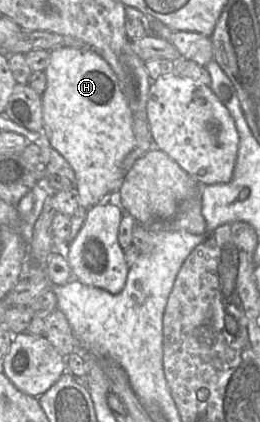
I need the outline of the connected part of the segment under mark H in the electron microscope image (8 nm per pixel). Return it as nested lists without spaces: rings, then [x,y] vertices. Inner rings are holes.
[[[63,47],[50,51],[49,63],[44,70],[46,89],[41,96],[44,134],[74,171],[78,193],[78,209],[71,218],[71,232],[66,240],[70,244],[80,231],[89,209],[106,201],[112,192],[120,190],[125,172],[122,162],[129,154],[136,139],[133,131],[133,114],[123,96],[117,77],[109,64],[90,48]]]

